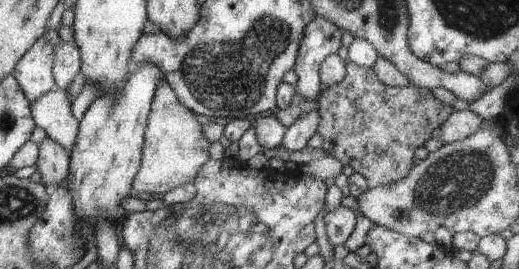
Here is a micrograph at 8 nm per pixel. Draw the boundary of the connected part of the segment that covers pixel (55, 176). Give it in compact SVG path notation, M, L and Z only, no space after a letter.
M50 137L39 143L38 161L35 163L40 172L42 183L49 189L60 185L69 177L69 165L72 163L70 152Z

